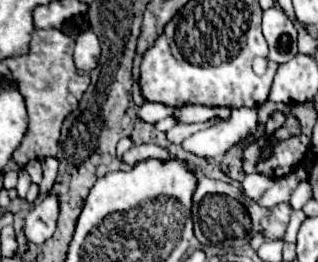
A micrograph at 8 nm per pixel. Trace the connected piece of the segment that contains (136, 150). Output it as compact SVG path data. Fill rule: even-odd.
M134 145L122 155L122 161L128 163L128 165L134 165L134 163L138 163L142 159L152 159L152 157L168 159L170 153L166 149L162 149L162 147L158 147L158 145Z

